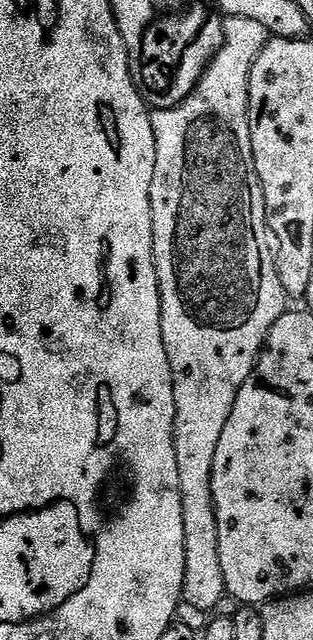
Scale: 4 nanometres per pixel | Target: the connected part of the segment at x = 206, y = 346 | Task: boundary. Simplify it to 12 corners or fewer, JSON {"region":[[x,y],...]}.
{"region":[[261,22],[151,112],[185,518],[182,603],[227,595],[211,489],[289,297],[249,130]]}

